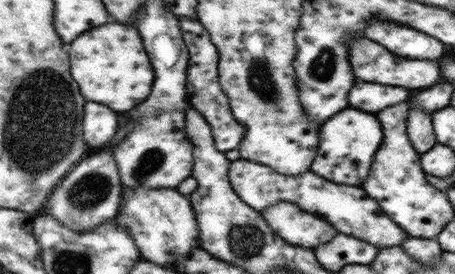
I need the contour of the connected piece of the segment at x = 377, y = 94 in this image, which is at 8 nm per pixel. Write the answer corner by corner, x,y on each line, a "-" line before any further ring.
358,81
348,95
350,107
356,107
366,113
376,113
388,105
396,105
400,101
406,101
408,91
402,87
388,87
388,85
376,85
376,83
364,83

